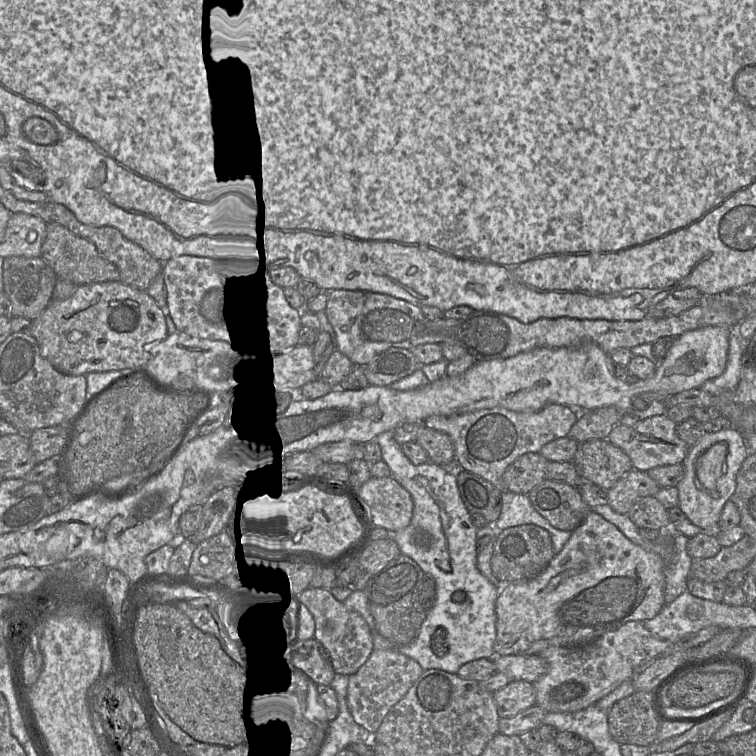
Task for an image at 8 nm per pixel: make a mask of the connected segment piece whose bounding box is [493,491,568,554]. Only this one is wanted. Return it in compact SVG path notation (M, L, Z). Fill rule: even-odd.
M502 491L501 514L493 525L498 531L502 531L523 524L534 524L548 531L551 535L555 554L563 549L564 536L567 537L568 534L553 527L548 520L542 517L535 510L526 494Z

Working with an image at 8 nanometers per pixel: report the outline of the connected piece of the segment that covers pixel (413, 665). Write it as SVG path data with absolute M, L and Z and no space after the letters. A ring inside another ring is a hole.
M391 649L373 650L360 669L349 677L347 704L356 723L375 734L383 719L423 673L413 658Z

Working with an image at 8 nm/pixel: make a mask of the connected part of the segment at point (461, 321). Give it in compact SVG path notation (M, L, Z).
M334 289L328 292L325 312L333 328L335 348L354 365L366 366L389 348L413 349L425 343L460 345L476 361L506 359L535 348L575 348L583 344L598 345L611 354L619 348L633 348L661 337L678 337L684 332L707 326L736 328L747 316L740 305L740 295L732 292L702 297L698 305L680 314L662 319L605 320L578 318L544 318L523 323L495 312L473 311L465 318L429 319L415 303L393 296L363 290Z

